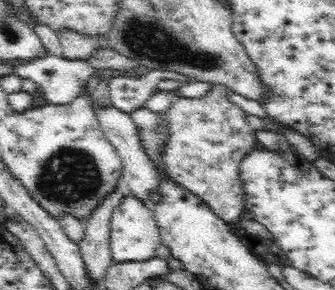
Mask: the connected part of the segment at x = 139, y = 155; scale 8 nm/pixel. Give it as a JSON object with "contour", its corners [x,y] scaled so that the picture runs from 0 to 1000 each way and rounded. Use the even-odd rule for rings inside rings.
{"contour":[[[275,362],[284,400],[293,407],[301,452],[322,479],[322,490],[343,510],[349,534],[361,545],[370,586],[361,597],[364,634],[370,638],[376,669],[403,676],[421,690],[448,721],[469,710],[457,703],[445,683],[451,666],[475,662],[478,655],[478,590],[463,562],[445,548],[439,521],[415,483],[415,459],[409,459],[409,431],[385,390],[367,386],[337,362],[301,369],[301,362]]]}

